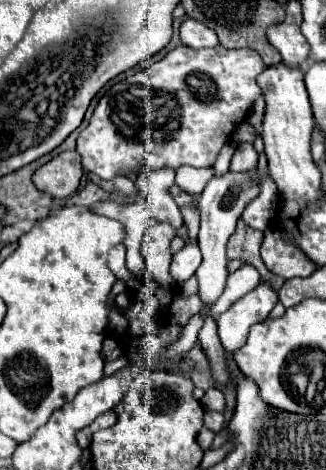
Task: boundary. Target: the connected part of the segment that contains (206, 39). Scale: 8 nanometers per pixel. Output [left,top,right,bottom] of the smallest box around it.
[180,18,220,48]

